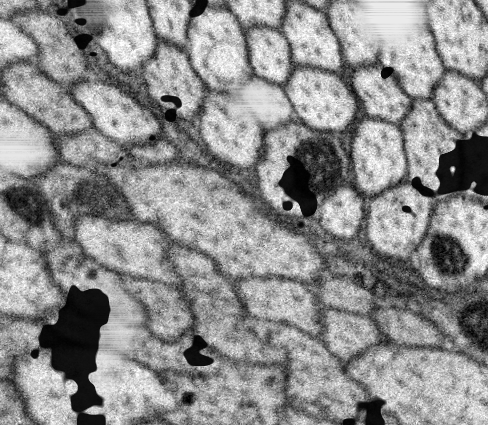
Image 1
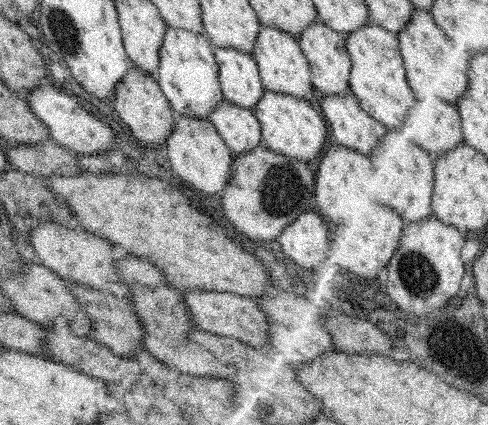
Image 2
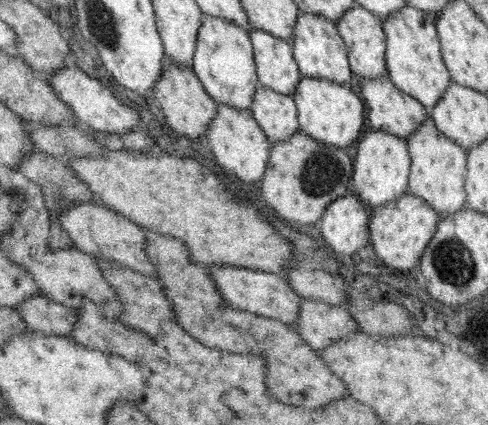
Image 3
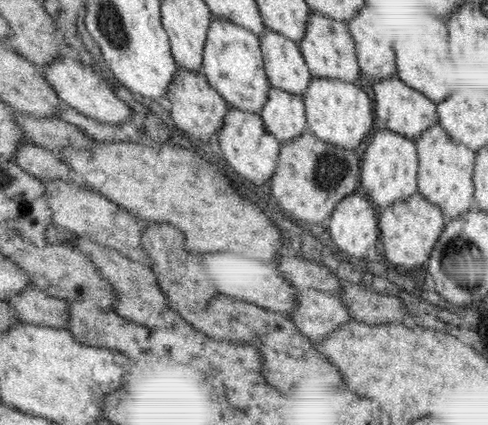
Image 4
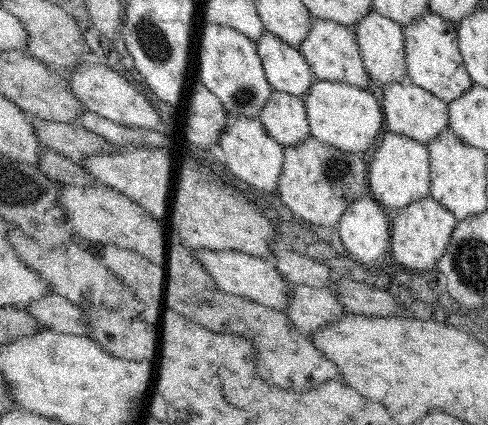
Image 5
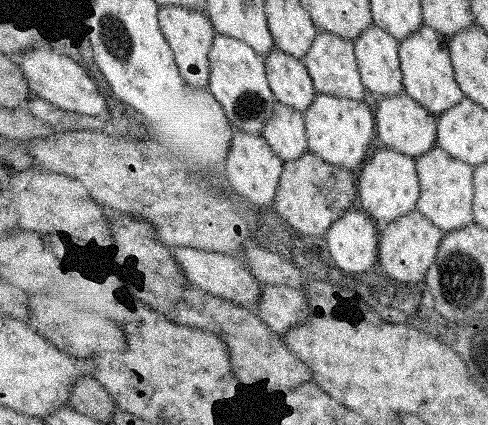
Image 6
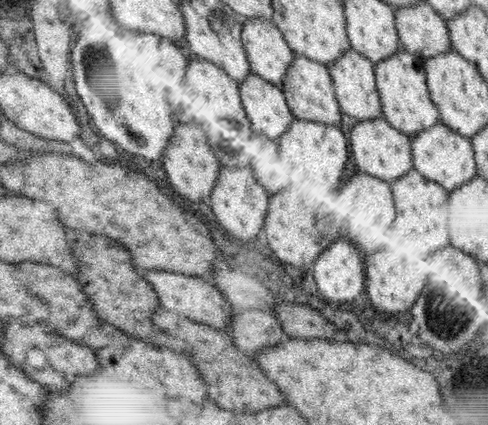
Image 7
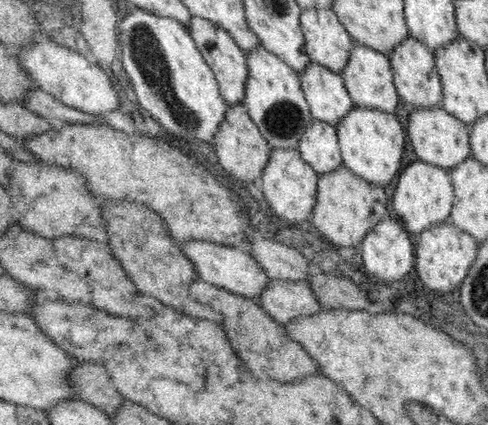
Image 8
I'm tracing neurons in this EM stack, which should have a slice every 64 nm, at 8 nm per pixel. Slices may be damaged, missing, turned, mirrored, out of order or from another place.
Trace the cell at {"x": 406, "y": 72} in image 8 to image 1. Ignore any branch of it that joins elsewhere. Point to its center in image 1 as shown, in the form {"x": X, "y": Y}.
{"x": 354, "y": 23}

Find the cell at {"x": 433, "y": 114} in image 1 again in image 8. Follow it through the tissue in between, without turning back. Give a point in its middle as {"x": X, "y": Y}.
{"x": 481, "y": 195}

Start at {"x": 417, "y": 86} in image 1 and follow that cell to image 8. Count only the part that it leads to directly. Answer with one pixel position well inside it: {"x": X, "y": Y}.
{"x": 469, "y": 95}

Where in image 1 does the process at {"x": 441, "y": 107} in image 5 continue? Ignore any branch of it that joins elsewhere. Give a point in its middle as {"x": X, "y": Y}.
{"x": 381, "y": 96}

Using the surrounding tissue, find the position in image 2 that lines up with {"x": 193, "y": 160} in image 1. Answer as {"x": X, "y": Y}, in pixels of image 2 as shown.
{"x": 157, "y": 177}

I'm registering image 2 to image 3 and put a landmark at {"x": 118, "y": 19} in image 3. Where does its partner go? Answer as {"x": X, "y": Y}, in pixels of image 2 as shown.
{"x": 86, "y": 33}

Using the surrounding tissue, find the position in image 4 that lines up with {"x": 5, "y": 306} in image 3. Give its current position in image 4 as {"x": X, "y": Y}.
{"x": 12, "y": 303}

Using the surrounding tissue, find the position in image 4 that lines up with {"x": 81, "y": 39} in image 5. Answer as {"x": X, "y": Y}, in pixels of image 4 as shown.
{"x": 48, "y": 27}

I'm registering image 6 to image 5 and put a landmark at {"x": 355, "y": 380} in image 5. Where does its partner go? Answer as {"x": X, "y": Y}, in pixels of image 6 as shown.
{"x": 340, "y": 388}

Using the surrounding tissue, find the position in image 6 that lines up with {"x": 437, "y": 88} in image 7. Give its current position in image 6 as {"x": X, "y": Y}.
{"x": 465, "y": 70}

